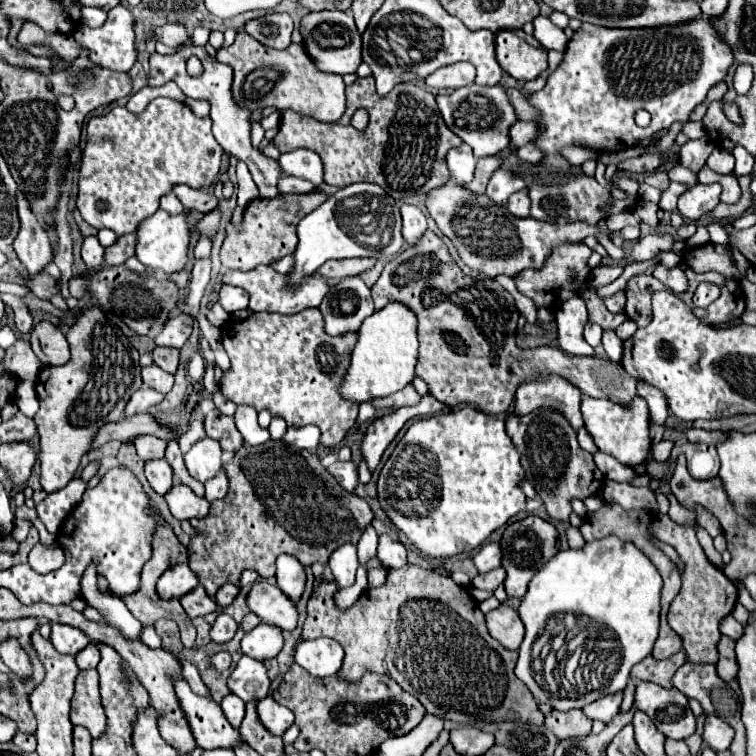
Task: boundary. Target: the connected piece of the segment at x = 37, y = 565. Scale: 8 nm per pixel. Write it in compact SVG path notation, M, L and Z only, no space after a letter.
M36 543L28 557L28 565L38 573L50 573L54 569L60 569L64 561L66 555L60 547L44 547L42 543Z

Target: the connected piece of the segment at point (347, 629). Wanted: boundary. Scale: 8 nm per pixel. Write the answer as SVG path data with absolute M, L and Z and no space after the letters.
M404 565L392 569L386 583L378 589L368 589L360 599L346 611L334 607L332 595L338 585L334 581L322 581L308 601L308 617L302 627L302 639L330 637L342 645L346 651L342 671L338 671L344 681L358 683L366 673L390 675L404 691L412 693L426 709L428 715L440 719L450 719L460 725L478 723L498 723L498 721L524 721L530 725L544 725L544 715L540 713L530 689L514 675L518 661L518 651L508 651L486 631L484 613L472 595L458 587L450 577L434 571L424 571L416 565Z

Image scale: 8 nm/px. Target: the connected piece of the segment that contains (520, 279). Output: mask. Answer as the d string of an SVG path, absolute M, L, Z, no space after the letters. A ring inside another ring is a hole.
M584 243L560 245L556 251L552 251L552 255L548 257L548 263L544 265L542 271L526 269L526 271L520 271L518 275L514 275L516 287L522 295L530 297L538 309L546 307L546 309L554 311L558 305L568 301L570 297L582 295L586 291L586 283L590 279L590 269L588 269L588 257L590 255L592 255L592 249ZM578 271L580 271L580 279L578 279Z

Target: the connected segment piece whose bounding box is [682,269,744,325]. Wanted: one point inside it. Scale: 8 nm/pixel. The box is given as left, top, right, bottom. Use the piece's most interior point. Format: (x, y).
(727, 309)

